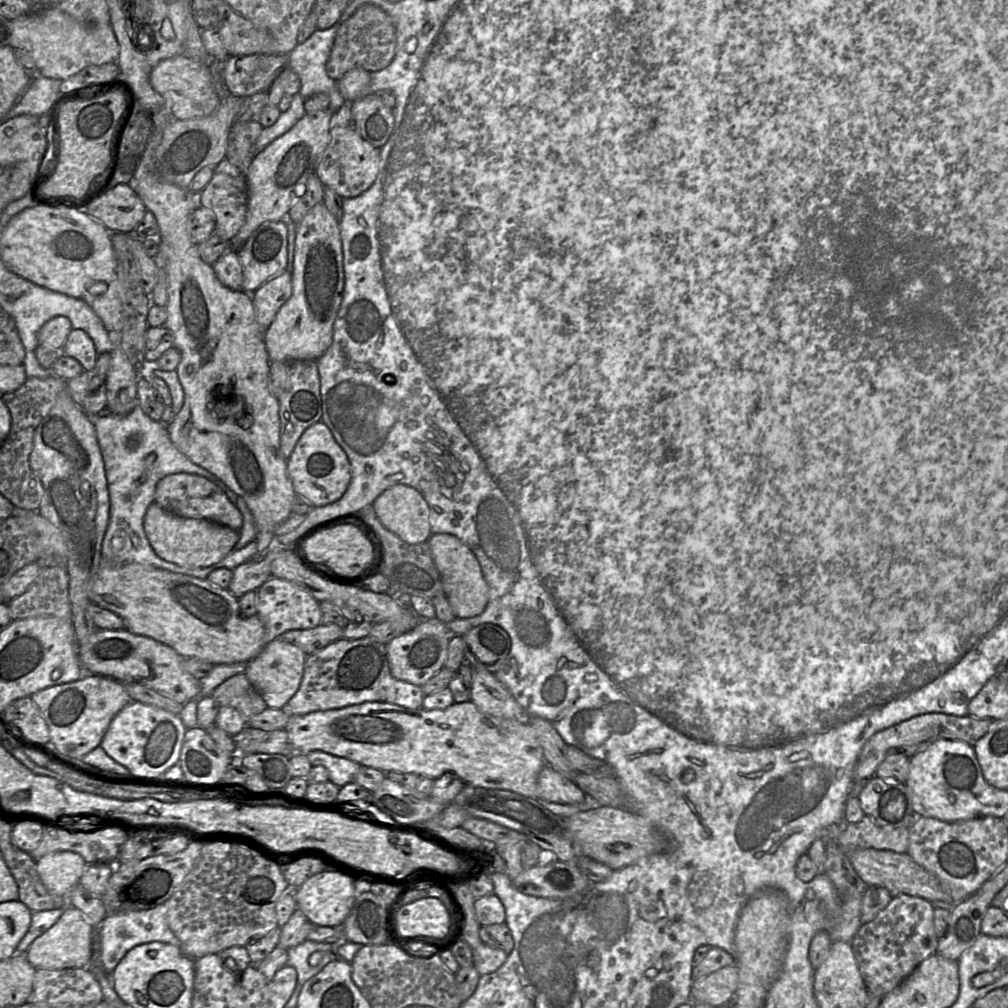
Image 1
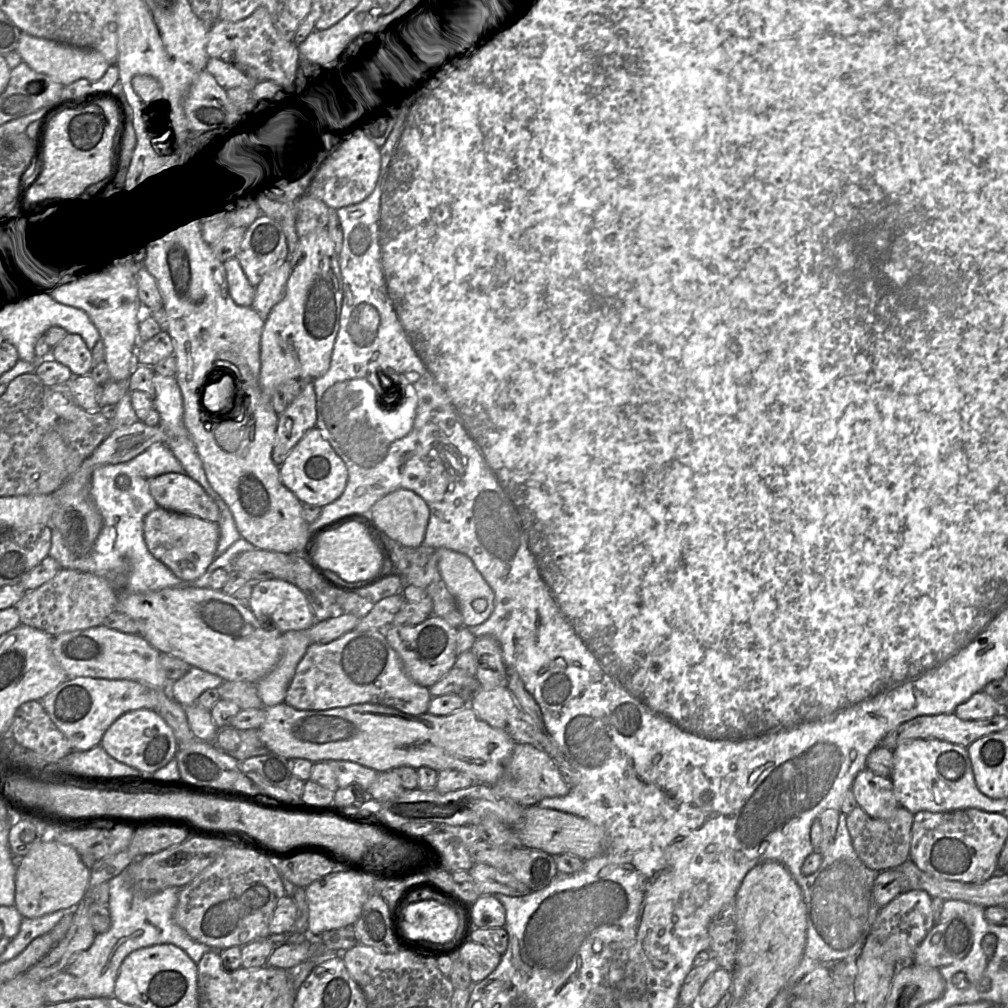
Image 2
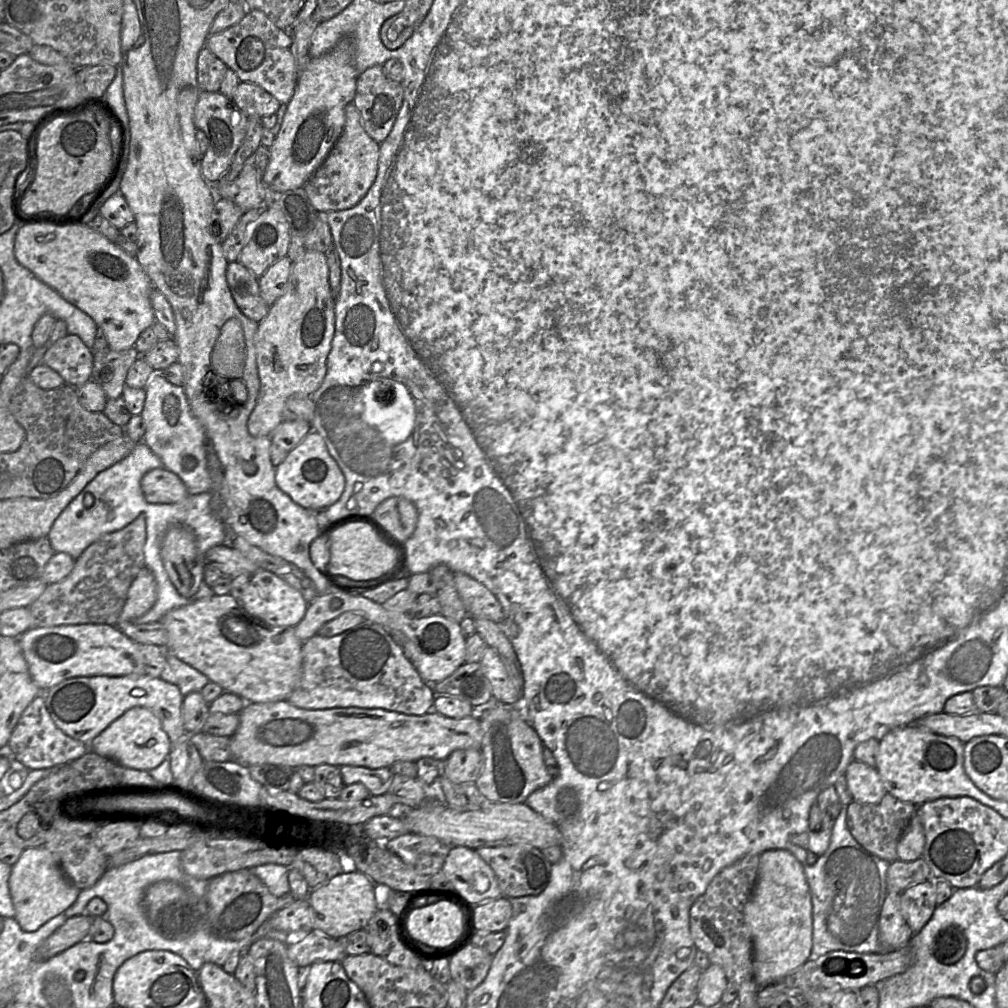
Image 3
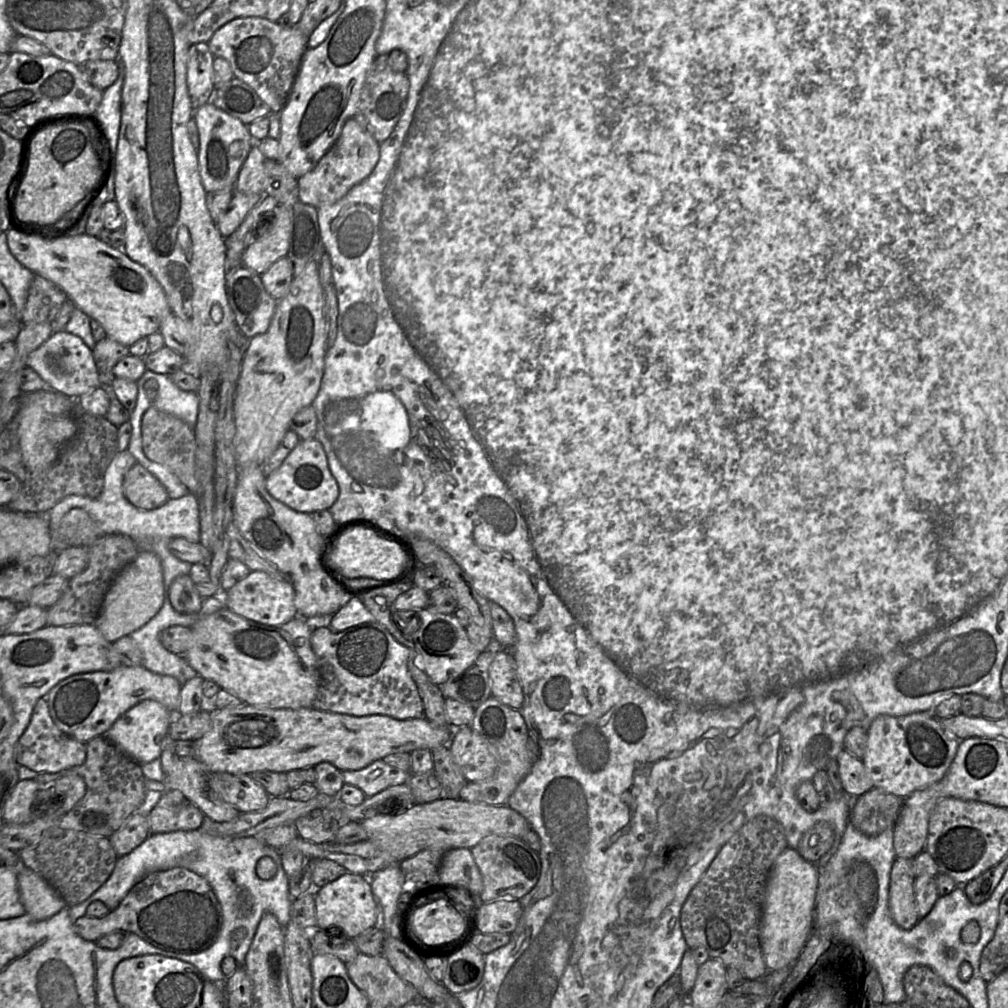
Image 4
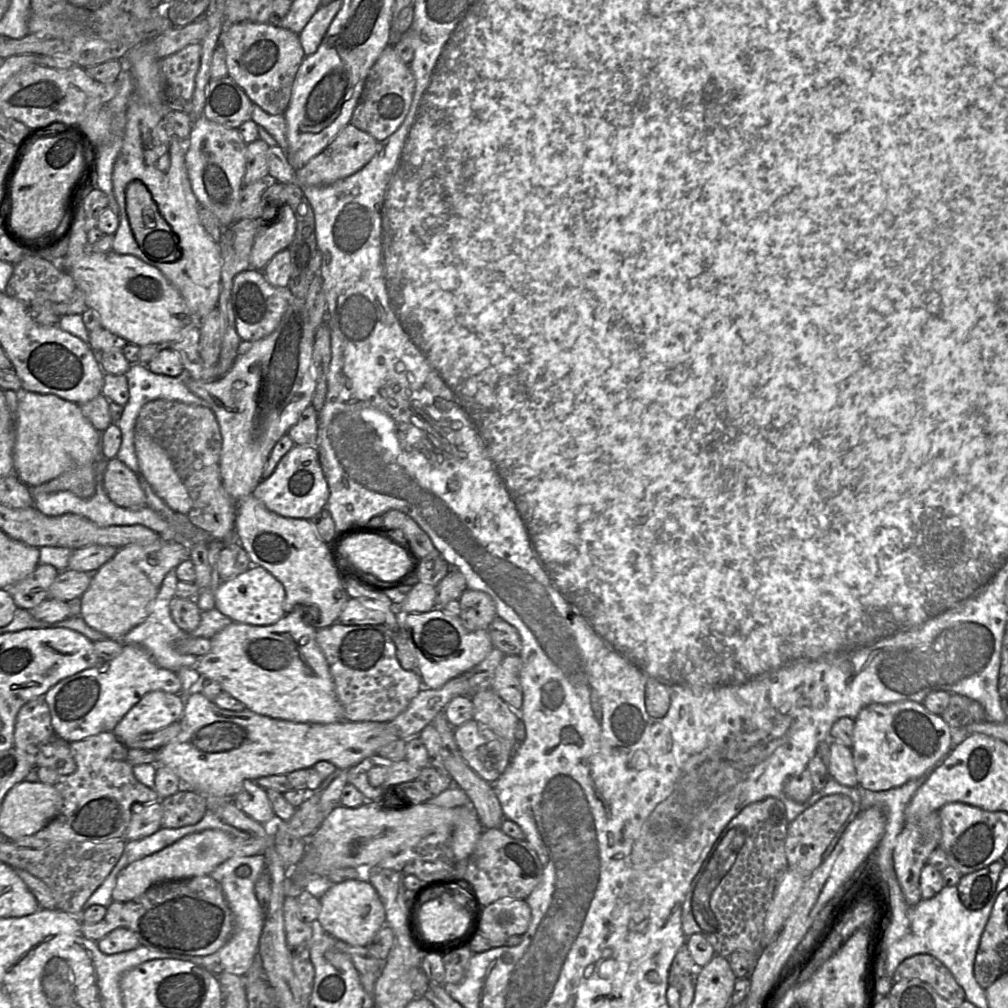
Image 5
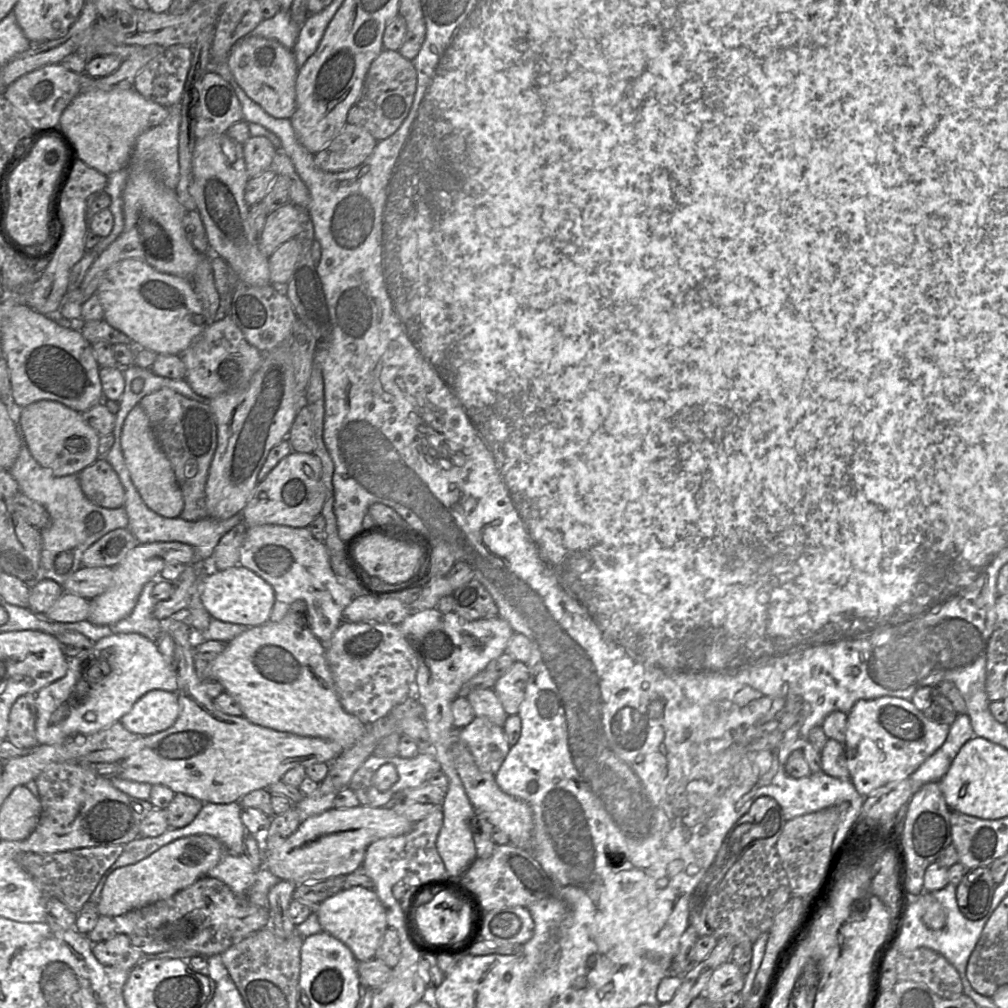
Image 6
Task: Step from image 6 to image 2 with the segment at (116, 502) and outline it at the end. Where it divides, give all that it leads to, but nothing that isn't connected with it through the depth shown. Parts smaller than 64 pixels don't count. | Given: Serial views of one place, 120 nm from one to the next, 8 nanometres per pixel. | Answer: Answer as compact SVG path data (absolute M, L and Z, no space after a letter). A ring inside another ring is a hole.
M163 473L150 478L149 491L159 507L218 522L220 511L214 499L187 474Z

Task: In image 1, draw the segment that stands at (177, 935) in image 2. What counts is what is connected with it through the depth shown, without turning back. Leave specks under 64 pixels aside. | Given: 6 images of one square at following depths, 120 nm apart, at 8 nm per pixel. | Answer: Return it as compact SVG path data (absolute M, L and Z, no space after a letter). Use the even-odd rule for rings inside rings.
M160 904L147 910L128 911L123 914L107 915L96 928L99 939L99 966L111 975L126 953L137 945L150 942L164 942L181 946L181 942L170 929L167 921L166 904Z

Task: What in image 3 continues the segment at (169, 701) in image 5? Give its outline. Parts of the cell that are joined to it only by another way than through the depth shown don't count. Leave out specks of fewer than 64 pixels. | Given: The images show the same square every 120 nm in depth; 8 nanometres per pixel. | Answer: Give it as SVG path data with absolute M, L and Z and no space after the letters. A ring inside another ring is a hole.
M139 706L124 712L89 744L89 749L102 757L112 759L124 767L145 771L158 767L168 758L171 748L172 744L158 717Z

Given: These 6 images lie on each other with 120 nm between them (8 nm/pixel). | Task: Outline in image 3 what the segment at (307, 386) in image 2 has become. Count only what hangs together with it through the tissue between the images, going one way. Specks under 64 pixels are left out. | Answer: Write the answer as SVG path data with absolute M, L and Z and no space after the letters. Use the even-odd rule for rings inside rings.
M304 420L282 421L270 436L270 459L276 468L304 438L312 431L310 423Z

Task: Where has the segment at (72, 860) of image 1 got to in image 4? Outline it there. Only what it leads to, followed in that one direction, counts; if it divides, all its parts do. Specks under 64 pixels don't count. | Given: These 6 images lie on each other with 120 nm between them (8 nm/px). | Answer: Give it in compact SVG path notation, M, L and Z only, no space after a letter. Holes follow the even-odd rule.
M29 868L17 874L18 890L26 914L36 921L54 916L66 908L65 900L40 875Z

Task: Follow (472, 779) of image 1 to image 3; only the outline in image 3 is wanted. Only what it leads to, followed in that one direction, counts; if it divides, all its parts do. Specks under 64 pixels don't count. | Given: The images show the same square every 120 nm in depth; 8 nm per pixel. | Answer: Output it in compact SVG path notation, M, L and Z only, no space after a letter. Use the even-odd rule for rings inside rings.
M284 700L269 703L246 703L239 713L239 718L239 726L230 737L230 748L232 760L246 766L271 764L295 769L303 765L316 767L328 764L338 768L356 766L378 769L390 767L397 761L416 762L423 757L443 762L455 750L480 749L482 743L482 731L479 719L475 715L475 708L474 715L453 719L433 710L424 715L405 715L380 708L303 709Z

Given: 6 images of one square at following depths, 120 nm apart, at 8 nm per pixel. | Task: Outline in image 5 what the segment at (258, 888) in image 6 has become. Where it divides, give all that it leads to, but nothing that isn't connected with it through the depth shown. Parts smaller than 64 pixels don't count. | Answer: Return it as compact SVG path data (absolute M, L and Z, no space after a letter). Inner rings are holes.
M263 854L244 857L233 857L210 874L222 887L226 901L234 915L234 931L229 945L221 952L220 964L225 972L244 976L258 955L260 936L266 914L255 896L255 883L259 876L266 872L266 860Z

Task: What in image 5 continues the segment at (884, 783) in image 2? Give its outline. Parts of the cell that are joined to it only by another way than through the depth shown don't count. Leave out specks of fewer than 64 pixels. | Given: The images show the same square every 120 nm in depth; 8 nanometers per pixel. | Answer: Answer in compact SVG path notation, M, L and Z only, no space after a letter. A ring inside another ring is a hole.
M830 740L830 778L848 787L858 787L856 769L851 748L836 740Z

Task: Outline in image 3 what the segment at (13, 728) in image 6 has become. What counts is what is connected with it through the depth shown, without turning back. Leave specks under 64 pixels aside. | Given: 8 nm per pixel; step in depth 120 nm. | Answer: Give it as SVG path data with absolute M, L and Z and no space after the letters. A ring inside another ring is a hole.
M43 693L34 698L22 713L11 734L8 746L16 760L30 770L61 766L77 760L89 750L89 744L67 736L55 725L47 710Z

